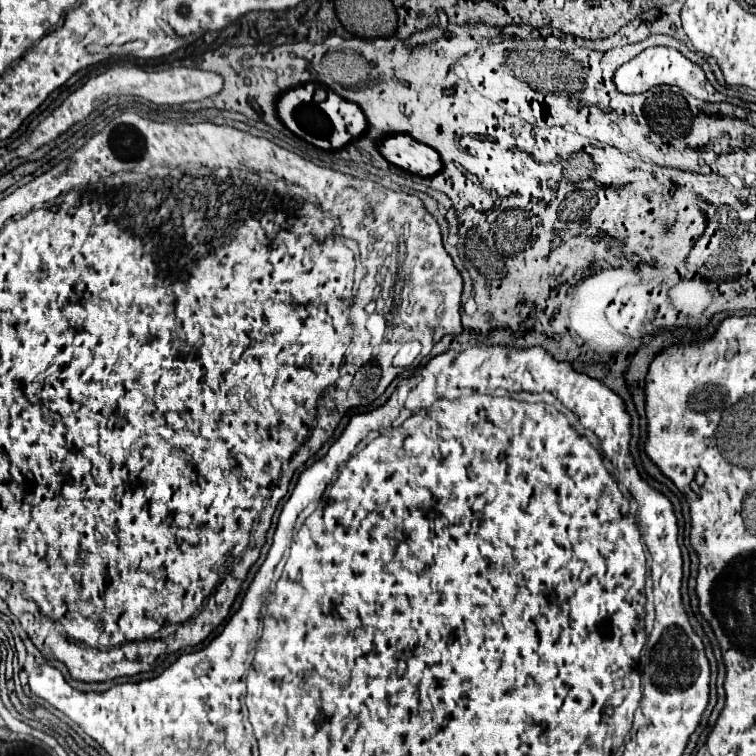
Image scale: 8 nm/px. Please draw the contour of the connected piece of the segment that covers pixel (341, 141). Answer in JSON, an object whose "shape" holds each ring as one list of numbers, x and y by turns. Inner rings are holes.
{"shape":[[308,83,298,89,282,93,282,99,278,101,278,117,294,135,298,135,300,139,308,141,318,149,340,151,342,147,350,145,354,139,362,137,368,131,366,115,356,103,350,103,332,91,328,91,328,97,322,103,316,103,314,93,316,93,316,85]]}

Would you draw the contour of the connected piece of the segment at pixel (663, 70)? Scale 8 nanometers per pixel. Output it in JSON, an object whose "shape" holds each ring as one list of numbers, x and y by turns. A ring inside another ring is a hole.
{"shape":[[650,47,650,49,642,51,630,63,626,63,618,69,618,73,614,75,614,85,622,93,644,93,646,89,650,89,654,85,676,85,676,87,688,91,690,95,694,95,696,99,702,99,702,101,718,101,718,103,726,101,726,95,718,93,708,83,702,67,698,67,696,63,686,59,680,51,670,49,670,47]]}

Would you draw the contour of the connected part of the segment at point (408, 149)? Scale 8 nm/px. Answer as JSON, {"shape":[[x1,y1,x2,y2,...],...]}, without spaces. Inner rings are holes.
{"shape":[[410,135,386,137,380,143,380,153,392,165,418,177,434,177,444,169,444,163,438,151,424,143,418,143]]}

